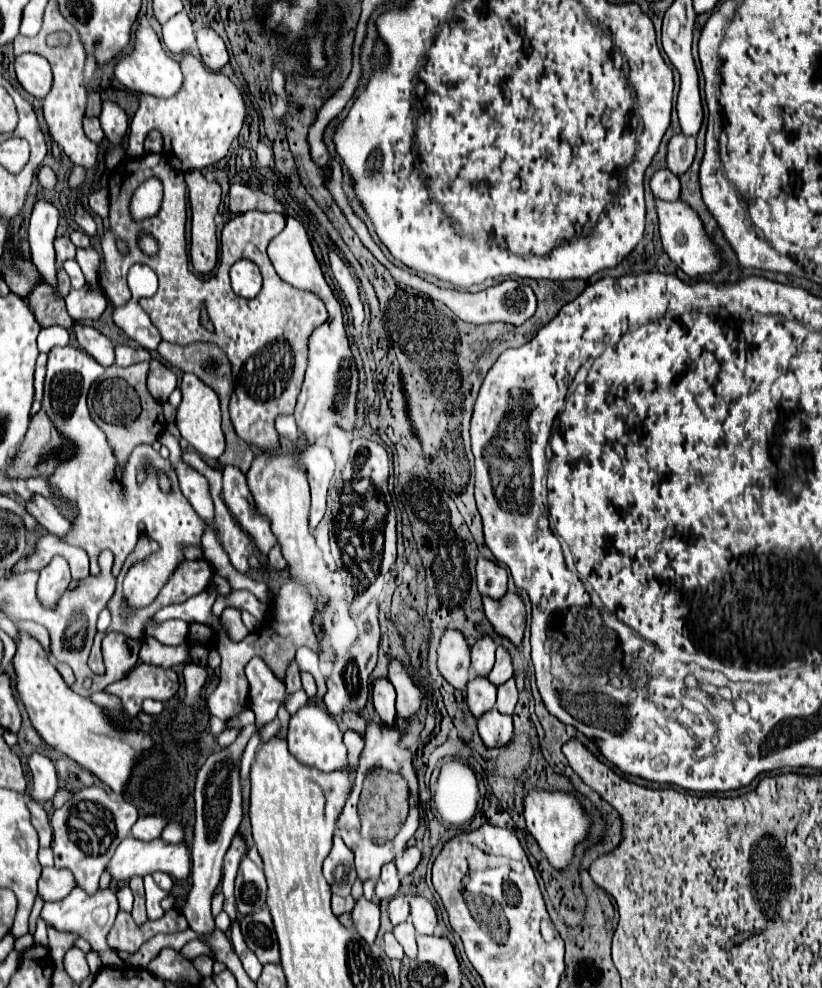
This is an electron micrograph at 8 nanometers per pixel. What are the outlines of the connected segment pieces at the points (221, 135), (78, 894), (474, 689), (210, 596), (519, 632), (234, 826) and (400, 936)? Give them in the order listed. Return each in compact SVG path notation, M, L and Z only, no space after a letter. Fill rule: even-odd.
M182 54L180 68L184 74L184 84L176 96L140 96L140 106L130 122L126 156L140 158L146 134L150 130L158 130L164 138L164 156L172 168L180 172L202 170L228 154L230 144L238 138L244 126L246 104L240 88L228 76L208 70L196 56Z
M74 888L64 900L46 902L44 908L42 908L40 918L48 926L56 928L58 932L72 932L72 934L84 938L92 946L92 950L100 956L104 966L120 968L126 962L106 944L106 936L108 936L108 932L110 932L110 928L114 924L116 914L118 914L118 900L116 900L116 894L112 890L98 890L94 896L88 896L86 892L82 892L82 888Z
M472 678L466 690L466 702L474 718L492 710L496 704L496 686L488 678Z
M204 590L198 596L186 600L184 604L166 606L152 616L154 622L164 622L175 618L183 618L186 623L216 624L220 618L212 614L212 604L216 600L216 590Z
M506 594L502 600L484 598L484 614L490 620L492 628L508 638L514 646L522 642L524 628L526 628L526 610L522 604L522 598L518 594Z
M254 724L242 728L238 740L232 746L212 754L198 772L198 782L196 782L196 790L194 790L196 828L194 828L194 844L192 844L192 872L190 872L194 884L186 896L182 912L184 912L184 918L188 920L188 926L200 934L208 934L214 930L210 900L212 900L212 894L222 876L224 854L240 826L240 820L242 820L242 788L240 788L238 770L240 770L240 756L242 756L248 740L252 738L254 730L256 730Z
M404 922L404 924L398 924L394 926L392 934L396 936L396 940L400 942L400 946L404 948L404 954L414 960L416 958L416 932L414 932L414 926L410 922Z

